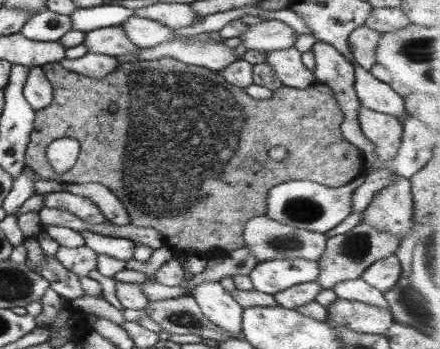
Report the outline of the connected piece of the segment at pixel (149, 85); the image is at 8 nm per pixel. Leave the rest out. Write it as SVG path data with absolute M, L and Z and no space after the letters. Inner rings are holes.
M169 57L150 61L123 62L117 66L113 73L101 79L93 79L86 75L69 71L61 67L59 62L47 63L43 66L43 71L45 77L51 82L53 97L48 106L35 111L34 128L24 157L26 167L30 167L43 179L53 179L59 183L101 183L105 185L126 207L131 224L139 227L152 227L159 231L175 254L195 250L197 253L208 257L215 251L230 252L245 246L243 237L245 224L255 216L266 215L267 197L269 197L269 191L273 189L274 185L291 180L311 180L327 187L341 187L365 172L366 165L362 151L352 143L349 143L340 130L344 115L337 100L334 98L333 90L328 85L319 82L309 85L305 89L295 89L294 87L282 85L279 89L272 91L272 96L269 99L258 100L247 95L244 88L231 85L231 83L225 81L221 72L187 65ZM111 103L117 103L119 113L117 111L109 112ZM62 137L76 139L80 143L80 154L75 165L69 171L59 175L51 167L46 156L46 149L54 139ZM281 145L287 149L287 157L283 158L283 161L271 161L267 157L267 149L281 147Z

